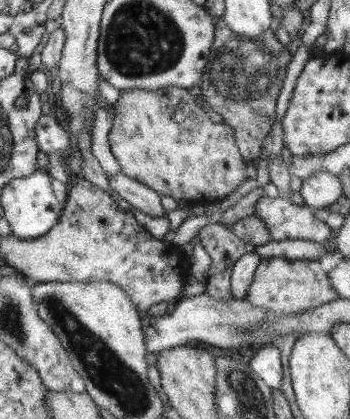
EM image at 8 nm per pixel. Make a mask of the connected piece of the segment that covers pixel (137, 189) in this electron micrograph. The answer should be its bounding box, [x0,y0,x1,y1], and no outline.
[107,172,165,217]

